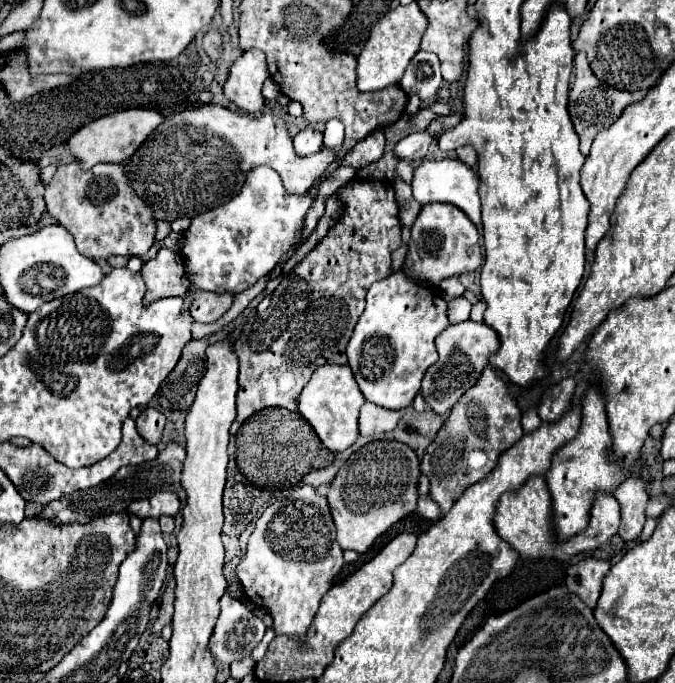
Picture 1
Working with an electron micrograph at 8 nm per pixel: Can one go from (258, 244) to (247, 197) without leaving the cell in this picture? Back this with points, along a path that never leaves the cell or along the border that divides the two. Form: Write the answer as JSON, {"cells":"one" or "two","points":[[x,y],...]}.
{"cells":"one","points":[[260,221]]}

